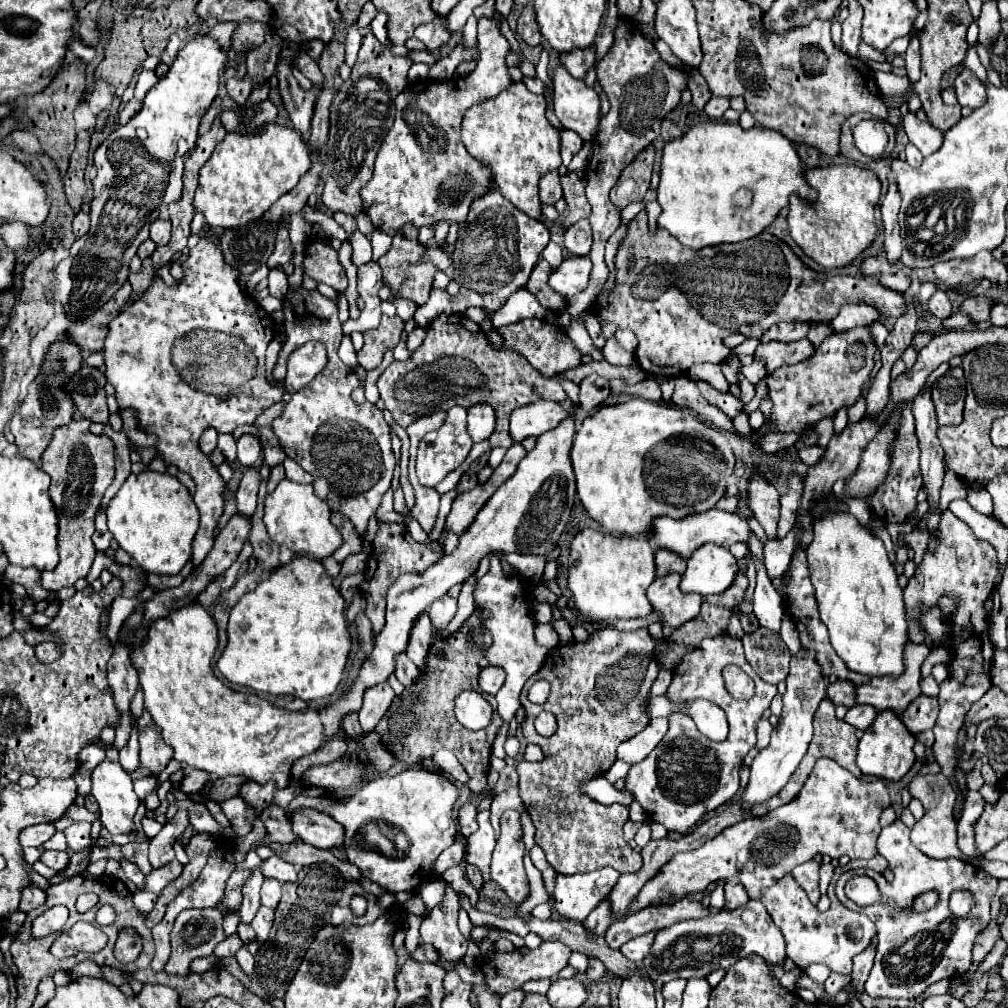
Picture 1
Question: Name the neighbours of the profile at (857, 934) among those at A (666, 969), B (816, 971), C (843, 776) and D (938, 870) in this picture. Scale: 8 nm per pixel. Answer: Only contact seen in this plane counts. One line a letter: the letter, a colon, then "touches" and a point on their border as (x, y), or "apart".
A: touches (777, 927)
B: touches (822, 963)
C: touches (773, 883)
D: touches (859, 912)

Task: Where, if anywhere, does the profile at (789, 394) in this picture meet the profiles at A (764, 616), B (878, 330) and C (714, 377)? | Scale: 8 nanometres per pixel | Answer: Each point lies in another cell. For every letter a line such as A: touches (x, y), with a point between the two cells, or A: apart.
A: apart
B: touches (871, 339)
C: apart

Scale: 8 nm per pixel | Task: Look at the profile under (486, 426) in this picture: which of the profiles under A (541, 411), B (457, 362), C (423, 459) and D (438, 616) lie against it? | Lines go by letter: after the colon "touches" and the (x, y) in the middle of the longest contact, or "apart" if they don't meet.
A: apart
B: touches (494, 411)
C: touches (467, 427)
D: apart

